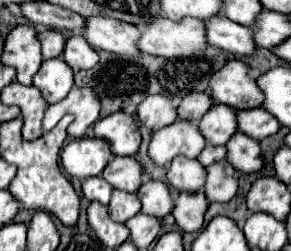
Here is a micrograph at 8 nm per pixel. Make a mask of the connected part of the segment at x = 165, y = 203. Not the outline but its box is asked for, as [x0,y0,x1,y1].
[138,180,174,220]

